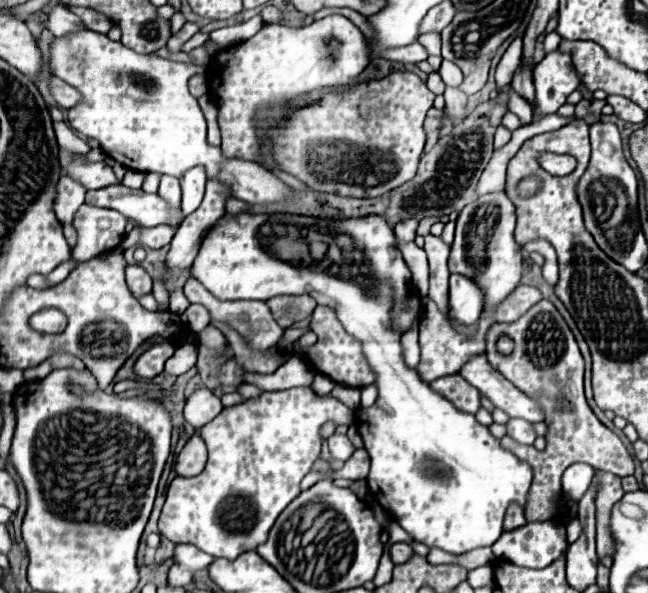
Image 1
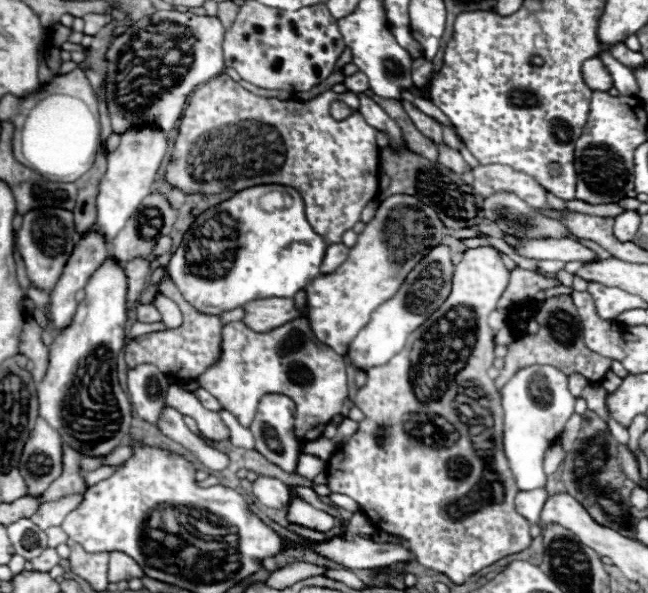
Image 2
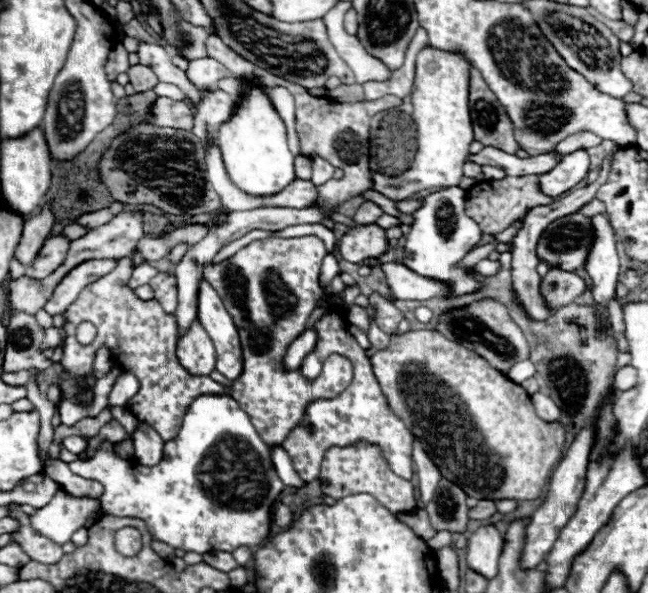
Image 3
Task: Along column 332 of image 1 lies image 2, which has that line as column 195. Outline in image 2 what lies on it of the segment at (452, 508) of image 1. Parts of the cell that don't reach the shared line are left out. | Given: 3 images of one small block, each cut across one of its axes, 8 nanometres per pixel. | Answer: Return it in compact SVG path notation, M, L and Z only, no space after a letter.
M254 186L254 188L246 188L242 192L236 192L232 198L208 208L206 212L200 214L198 220L194 220L194 224L190 226L190 230L184 234L184 240L182 244L178 246L178 250L172 254L170 262L168 262L168 274L170 278L174 280L174 284L178 286L178 290L182 292L182 296L186 298L186 302L190 302L198 312L202 314L214 314L214 316L220 316L222 312L230 312L250 300L260 300L260 298L272 298L272 296L278 296L278 298L294 298L294 294L302 288L306 288L314 278L320 276L320 264L322 264L322 258L324 258L324 252L326 252L326 242L314 232L314 228L310 226L310 222L306 220L306 214L304 214L304 202L302 202L302 196L290 188L290 186L280 186L280 188L270 188L268 186Z

